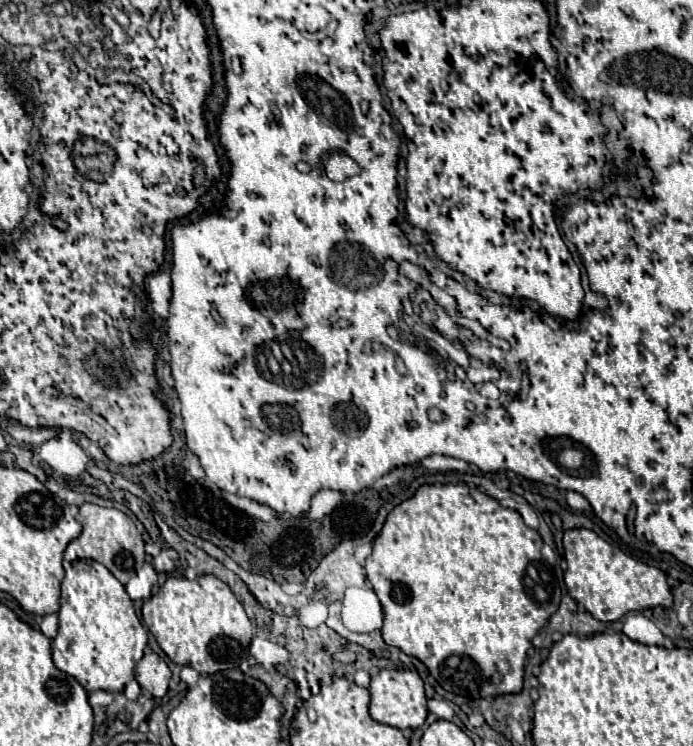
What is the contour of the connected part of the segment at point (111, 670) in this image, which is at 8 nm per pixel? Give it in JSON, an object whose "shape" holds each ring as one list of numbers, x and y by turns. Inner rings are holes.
{"shape":[[74,560,66,568,60,598,60,628,52,640,52,658,58,670,74,676,88,692,122,692,134,678,134,668,144,654,148,634,138,620,126,588,94,560]]}

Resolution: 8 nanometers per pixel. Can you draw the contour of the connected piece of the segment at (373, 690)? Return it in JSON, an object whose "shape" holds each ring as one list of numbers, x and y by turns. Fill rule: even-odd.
{"shape":[[380,670,376,674,372,674,370,680,370,716,380,722,380,724,388,724,400,730,406,728,420,728,426,722,426,696,424,696,424,684,422,678,418,676,418,672,412,670]]}

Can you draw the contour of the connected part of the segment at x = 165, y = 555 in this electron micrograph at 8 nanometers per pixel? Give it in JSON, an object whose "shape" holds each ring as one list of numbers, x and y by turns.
{"shape":[[164,548,154,560,152,560,152,566,156,572,166,572,166,574,172,574,178,566,178,554,172,550,172,548]]}

